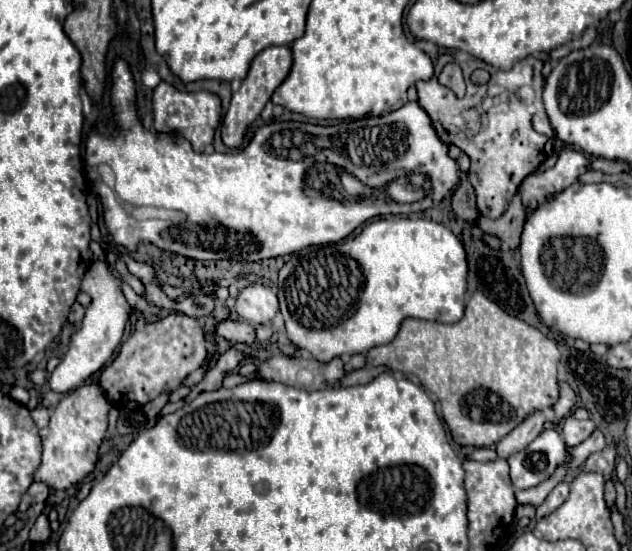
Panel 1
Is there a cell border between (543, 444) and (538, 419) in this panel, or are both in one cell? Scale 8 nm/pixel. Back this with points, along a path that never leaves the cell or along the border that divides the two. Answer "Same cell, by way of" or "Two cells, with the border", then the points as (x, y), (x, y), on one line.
Two cells, with the border (507, 460), (512, 455), (518, 453), (518, 451), (524, 450), (544, 429)

